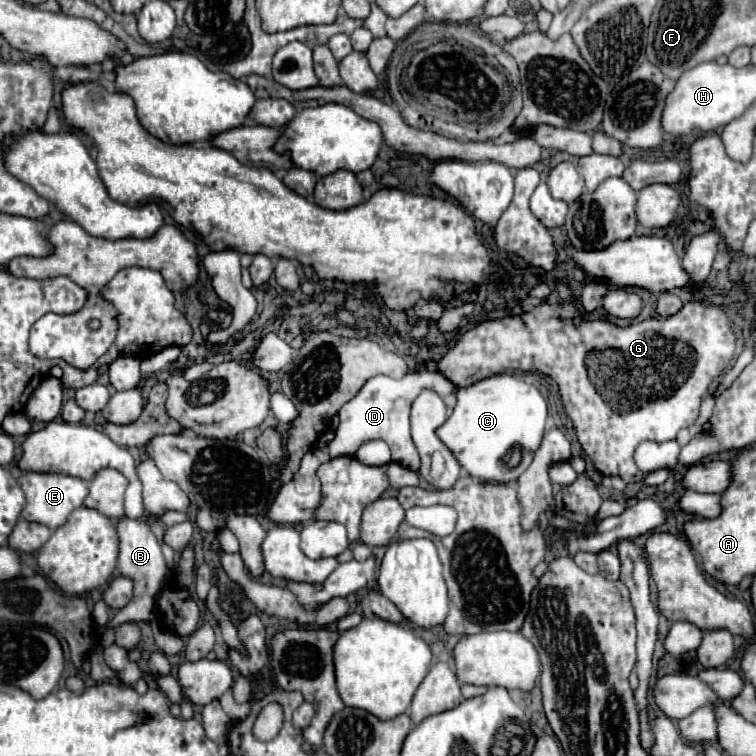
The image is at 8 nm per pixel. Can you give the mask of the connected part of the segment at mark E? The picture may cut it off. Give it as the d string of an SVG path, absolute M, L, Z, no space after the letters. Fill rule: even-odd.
M21 473L19 477L21 489L25 493L25 509L21 513L21 517L25 521L35 521L41 525L47 525L51 531L55 531L57 527L61 527L69 513L77 507L83 505L83 499L87 497L87 485L81 479L75 477L67 477L67 475L57 475L57 473Z

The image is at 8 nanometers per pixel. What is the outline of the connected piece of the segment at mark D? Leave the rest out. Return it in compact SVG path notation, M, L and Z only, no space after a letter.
M407 373L401 379L393 379L387 375L377 375L371 377L361 391L341 407L339 411L339 427L335 431L333 441L327 443L327 451L331 457L339 455L353 455L359 445L373 441L373 439L383 439L391 447L393 461L401 463L403 467L409 469L419 469L419 453L415 449L415 443L411 439L409 431L409 409L413 399L421 393L421 389L435 389L435 391L445 391L445 397L453 393L453 383L449 383L441 373Z

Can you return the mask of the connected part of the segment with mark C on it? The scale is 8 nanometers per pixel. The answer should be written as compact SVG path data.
M505 373L493 375L457 391L453 415L437 429L437 437L449 447L469 475L489 483L505 483L517 479L533 461L533 453L539 449L545 433L547 413L547 401L535 385Z

